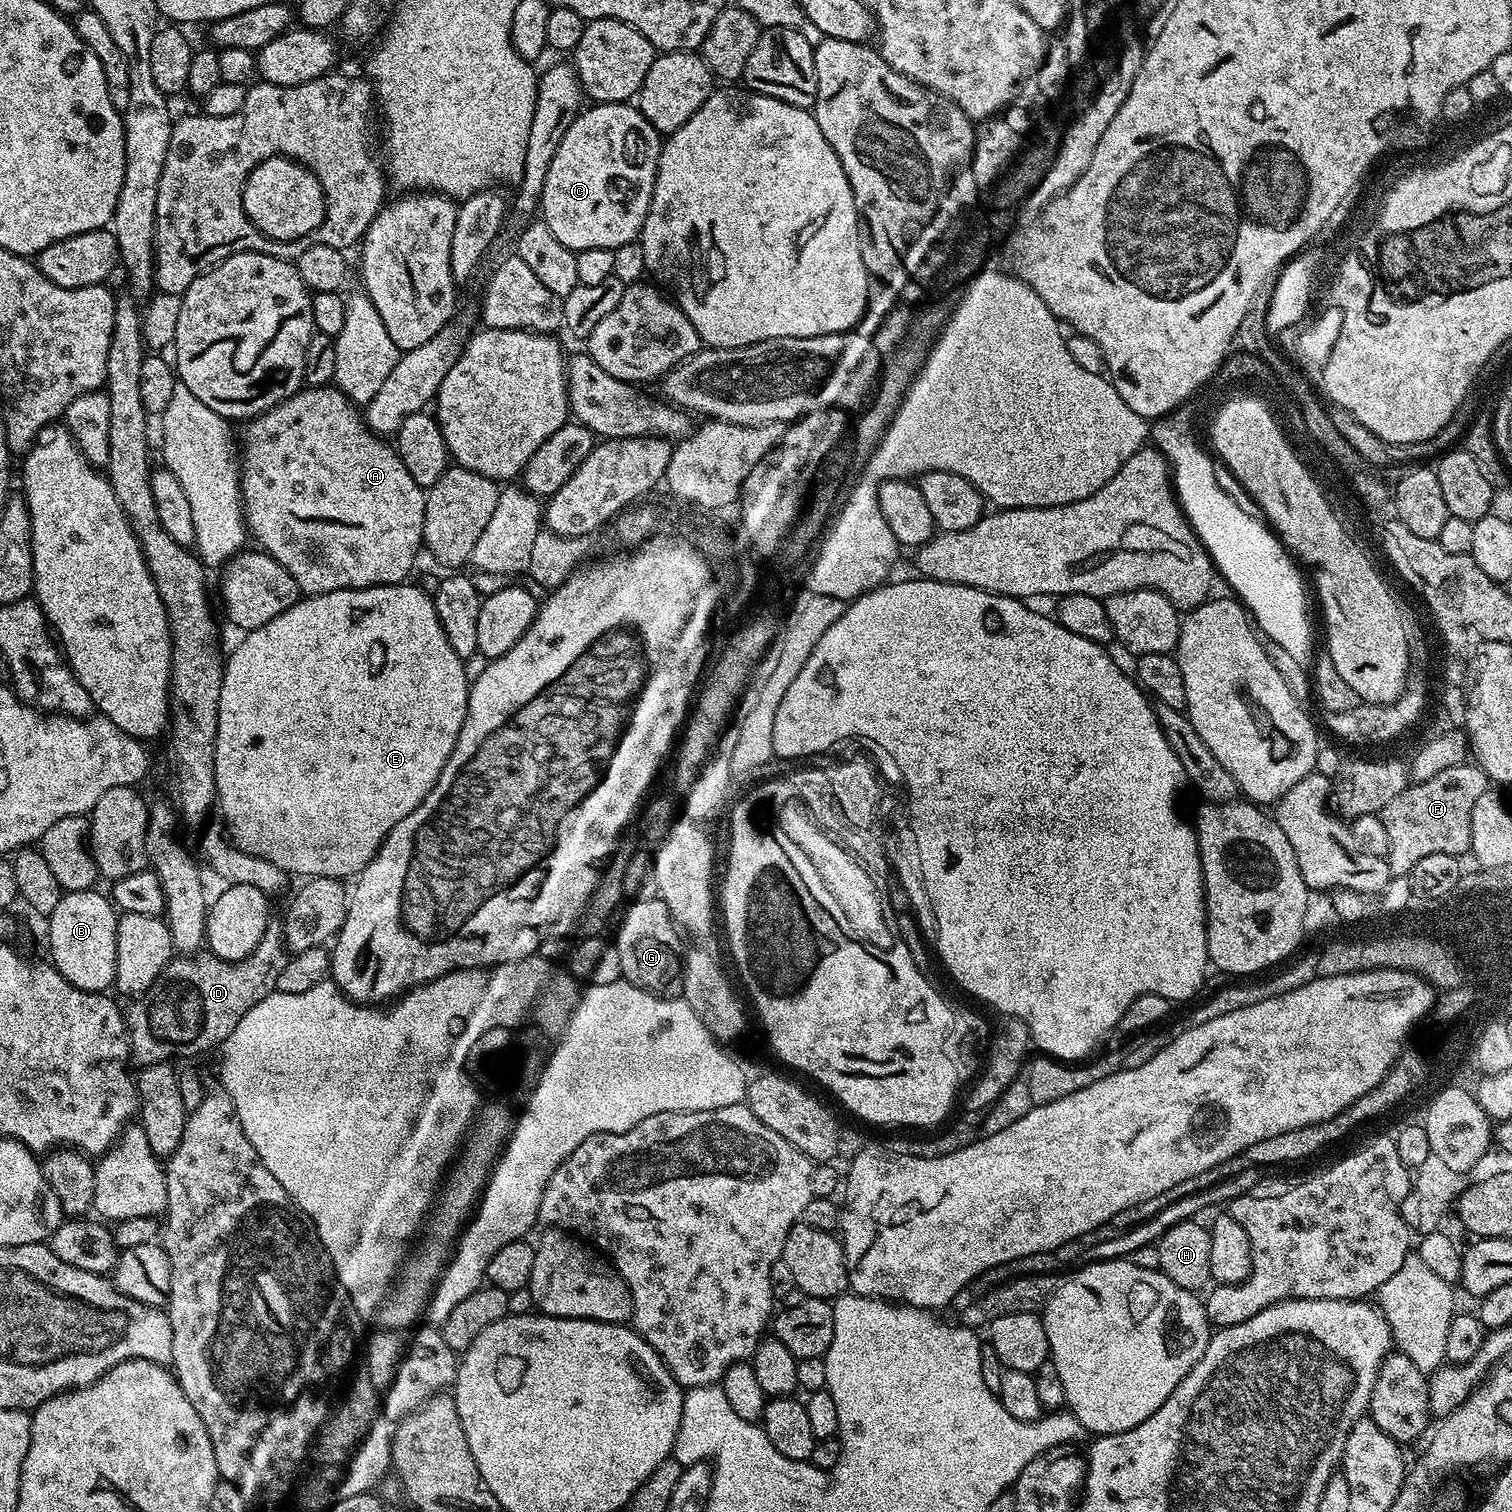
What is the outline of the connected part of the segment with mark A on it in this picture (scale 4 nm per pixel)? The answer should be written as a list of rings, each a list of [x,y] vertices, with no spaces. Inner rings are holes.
[[[325,386],[322,388],[301,387],[290,398],[286,398],[269,412],[254,416],[243,425],[244,448],[242,444],[242,503],[244,506],[244,523],[247,531],[257,540],[259,547],[273,556],[279,564],[290,570],[294,582],[298,582],[301,593],[309,596],[337,592],[347,588],[377,588],[383,584],[403,584],[409,579],[412,567],[416,564],[416,555],[422,552],[424,543],[424,497],[425,489],[414,482],[410,470],[402,462],[395,447],[388,444],[368,427],[361,409],[353,404],[339,388]]]

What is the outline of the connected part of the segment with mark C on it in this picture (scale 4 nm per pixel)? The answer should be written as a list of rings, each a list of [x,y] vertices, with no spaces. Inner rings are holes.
[[[631,103],[585,107],[564,133],[554,153],[539,215],[562,246],[578,253],[591,248],[614,249],[639,237],[658,170],[662,133]]]

